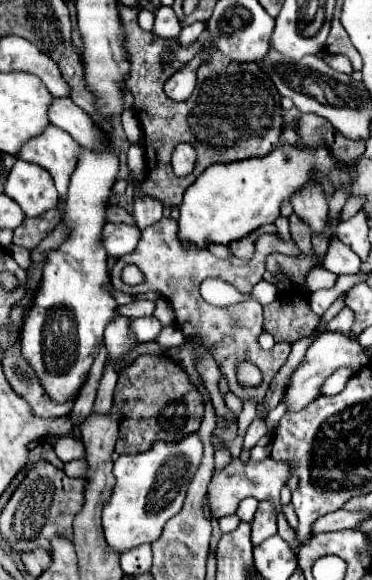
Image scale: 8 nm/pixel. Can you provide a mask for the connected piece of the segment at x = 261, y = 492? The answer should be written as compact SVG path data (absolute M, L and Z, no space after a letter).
M267 457L263 461L247 461L247 463L243 463L239 459L231 459L221 471L213 473L213 479L209 483L207 507L209 507L211 519L221 519L221 517L233 515L245 497L255 497L259 501L263 501L263 499L273 501L279 509L279 517L283 517L281 515L281 503L279 503L279 491L287 483L287 477L289 477L287 467L289 467L287 463L273 461L271 457Z

